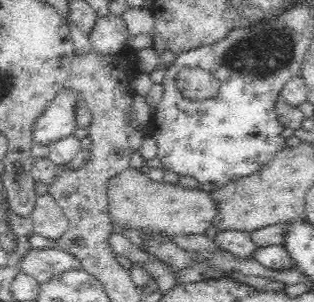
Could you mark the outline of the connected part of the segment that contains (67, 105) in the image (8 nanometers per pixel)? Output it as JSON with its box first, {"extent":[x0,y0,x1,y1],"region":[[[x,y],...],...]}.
{"extent":[32,89,80,145],"region":[[[66,89],[60,92],[46,107],[46,111],[36,119],[35,126],[32,128],[32,139],[36,143],[49,145],[72,135],[77,129],[76,125],[76,106],[75,103],[80,100],[73,89]]]}

